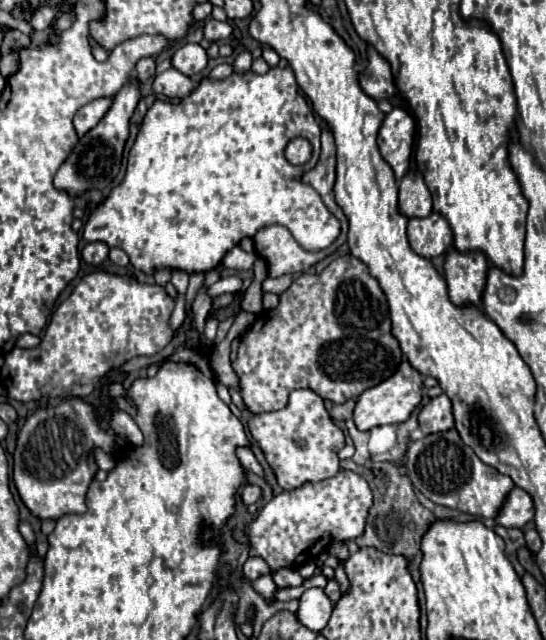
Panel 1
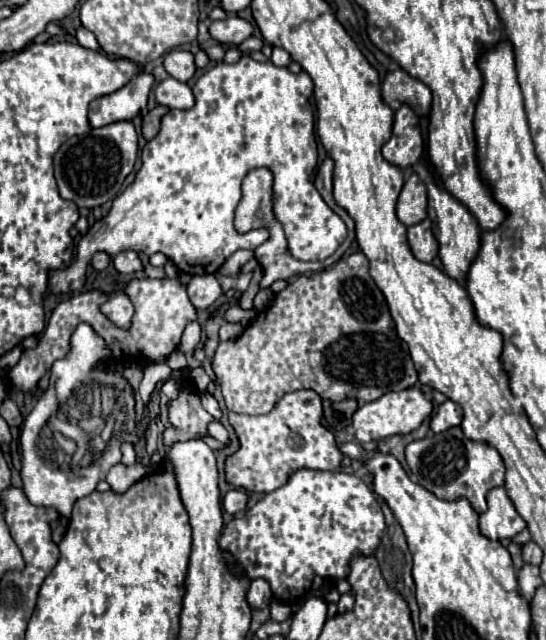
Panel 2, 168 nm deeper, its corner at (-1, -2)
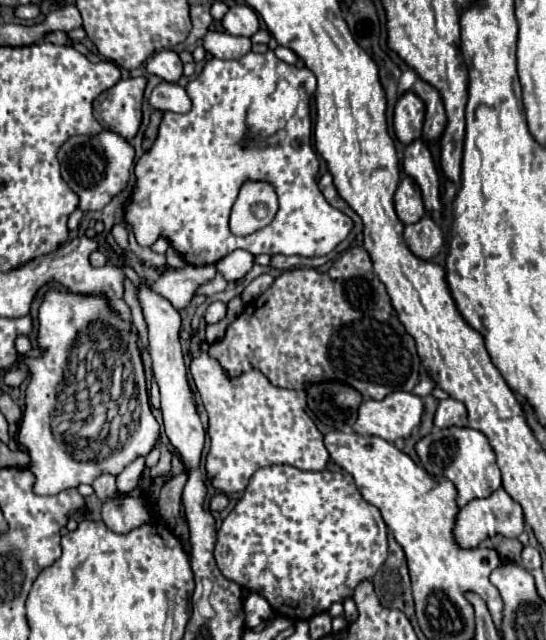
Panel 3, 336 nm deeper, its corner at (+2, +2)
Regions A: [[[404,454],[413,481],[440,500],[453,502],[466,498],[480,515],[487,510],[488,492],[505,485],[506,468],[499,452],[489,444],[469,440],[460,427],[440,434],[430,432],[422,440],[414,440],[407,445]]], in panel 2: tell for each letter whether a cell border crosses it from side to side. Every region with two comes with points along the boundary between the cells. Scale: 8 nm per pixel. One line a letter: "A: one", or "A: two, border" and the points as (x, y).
A: one

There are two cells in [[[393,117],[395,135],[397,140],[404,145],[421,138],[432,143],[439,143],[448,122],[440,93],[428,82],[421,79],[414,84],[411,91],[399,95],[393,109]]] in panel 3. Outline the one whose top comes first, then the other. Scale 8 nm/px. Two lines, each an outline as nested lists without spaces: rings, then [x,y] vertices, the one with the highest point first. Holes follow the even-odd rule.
[[[419,79],[411,89],[422,99],[425,105],[425,122],[423,125],[423,139],[425,141],[439,143],[441,134],[447,126],[445,107],[442,97],[436,88]]]
[[[414,92],[401,93],[393,109],[393,129],[397,140],[410,144],[423,137],[425,105]]]

